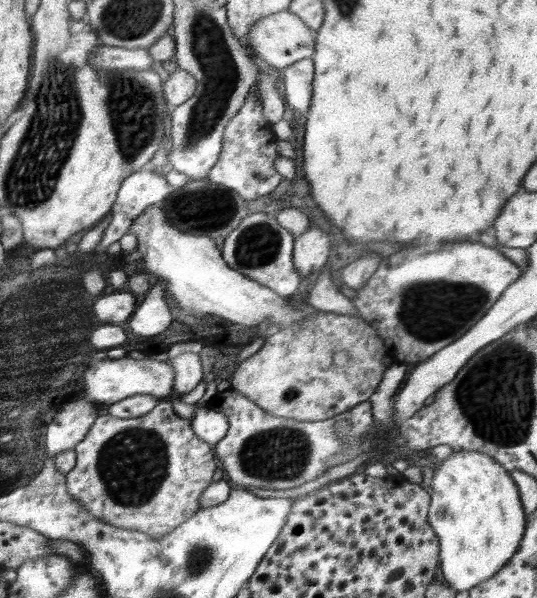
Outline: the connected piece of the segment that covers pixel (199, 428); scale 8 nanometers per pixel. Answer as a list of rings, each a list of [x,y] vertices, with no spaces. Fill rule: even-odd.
[[[208,405],[194,412],[191,426],[198,439],[215,446],[228,432],[228,419]]]

